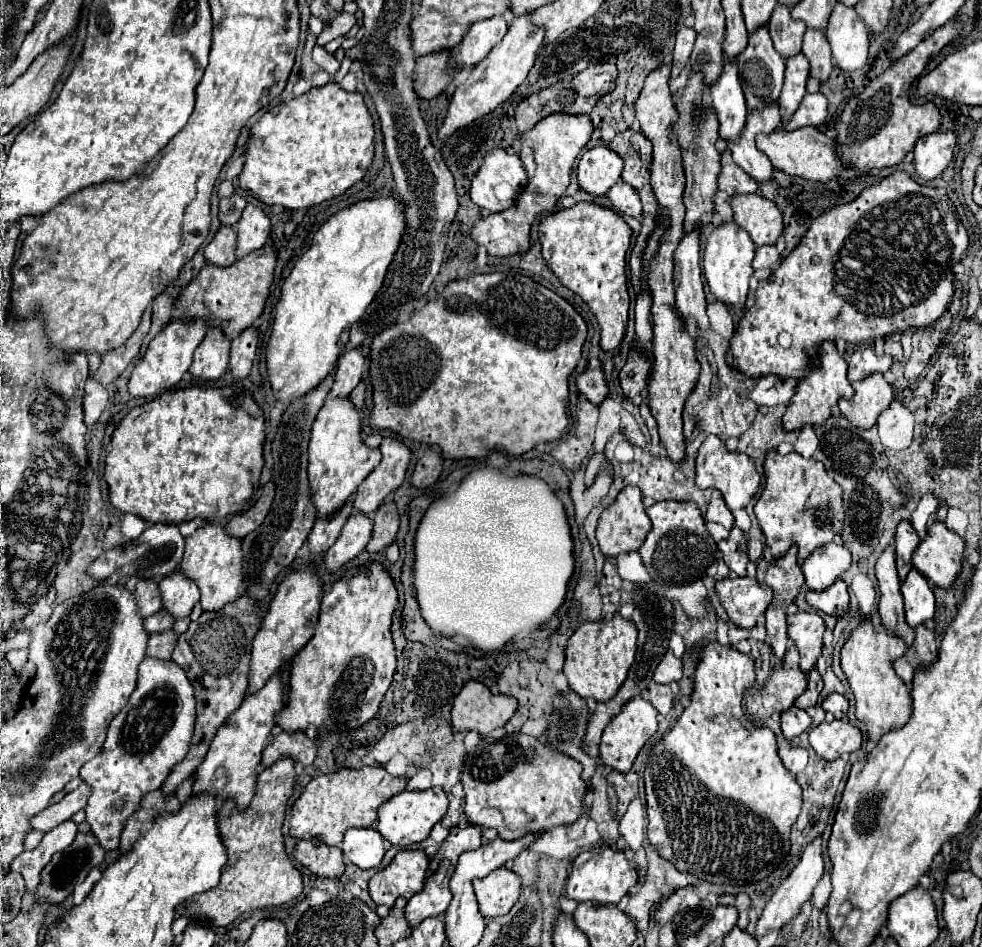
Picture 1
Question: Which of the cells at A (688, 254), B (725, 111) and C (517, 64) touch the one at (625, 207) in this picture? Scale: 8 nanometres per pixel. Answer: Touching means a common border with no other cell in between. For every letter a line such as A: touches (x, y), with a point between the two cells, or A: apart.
A: apart
B: apart
C: apart

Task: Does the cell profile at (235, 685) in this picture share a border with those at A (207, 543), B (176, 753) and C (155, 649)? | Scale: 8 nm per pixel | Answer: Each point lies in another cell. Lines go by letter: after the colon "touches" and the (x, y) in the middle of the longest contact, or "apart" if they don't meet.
A: touches (222, 607)
B: touches (194, 719)
C: touches (173, 647)

